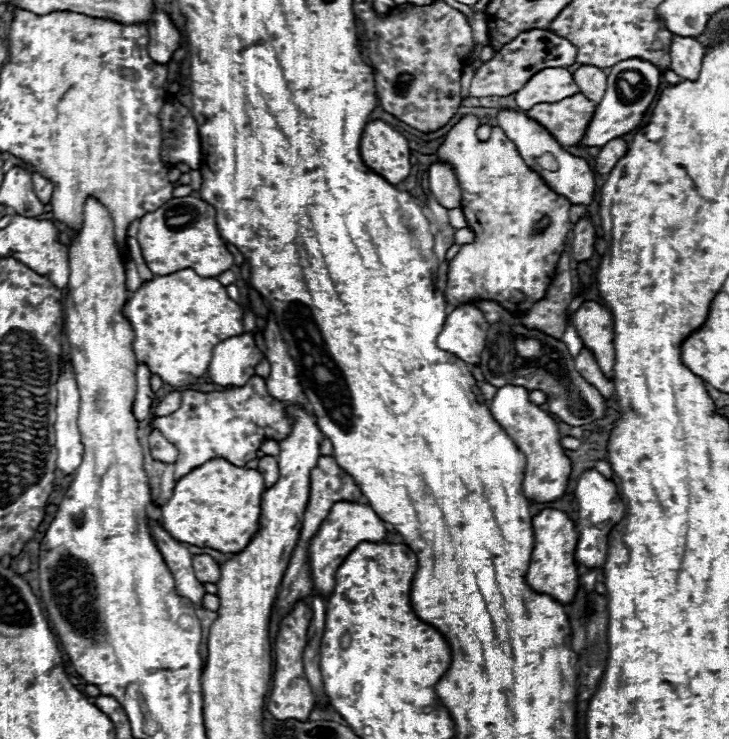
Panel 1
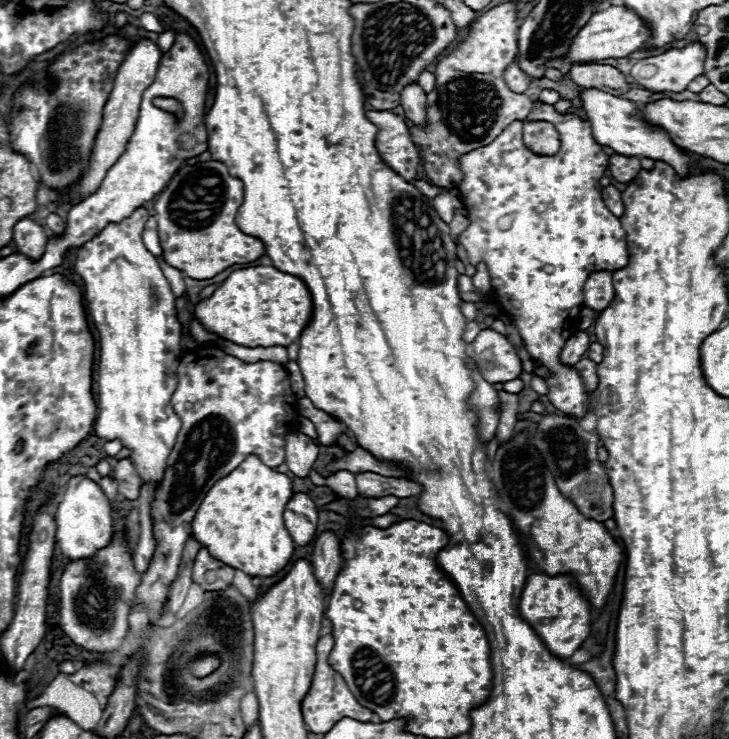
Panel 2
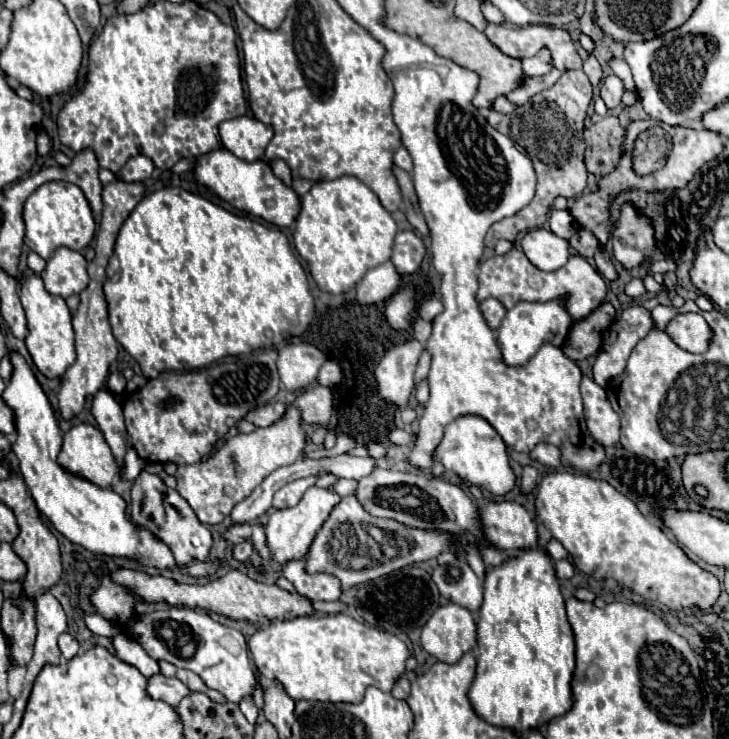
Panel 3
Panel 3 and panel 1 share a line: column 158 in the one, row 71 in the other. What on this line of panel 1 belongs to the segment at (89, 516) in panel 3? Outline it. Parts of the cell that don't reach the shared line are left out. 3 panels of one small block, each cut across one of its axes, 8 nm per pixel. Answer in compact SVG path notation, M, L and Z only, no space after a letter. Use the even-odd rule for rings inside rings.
M544 68L516 92L516 104L522 110L530 110L536 104L558 102L578 92L580 88L566 68Z

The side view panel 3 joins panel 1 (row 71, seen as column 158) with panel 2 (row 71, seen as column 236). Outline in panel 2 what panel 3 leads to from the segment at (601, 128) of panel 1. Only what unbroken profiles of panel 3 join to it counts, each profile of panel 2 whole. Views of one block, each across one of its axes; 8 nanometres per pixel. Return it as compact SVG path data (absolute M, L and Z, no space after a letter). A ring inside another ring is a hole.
M690 42L684 48L672 48L664 54L638 60L630 76L650 92L682 92L704 72L704 60L706 46L702 42Z

